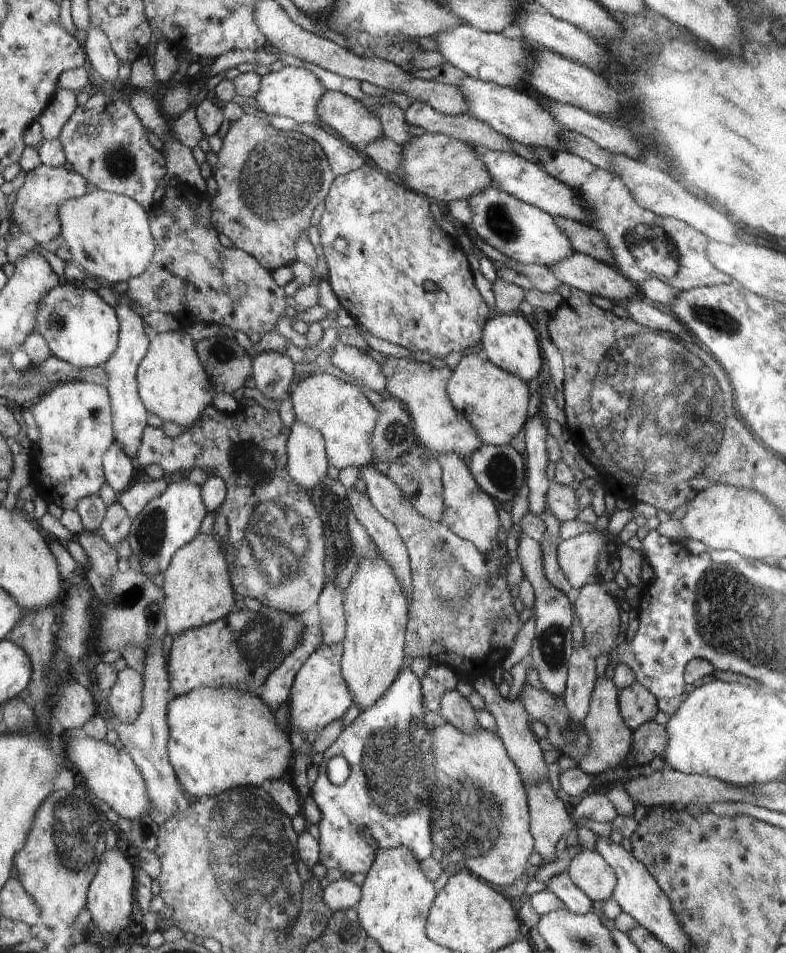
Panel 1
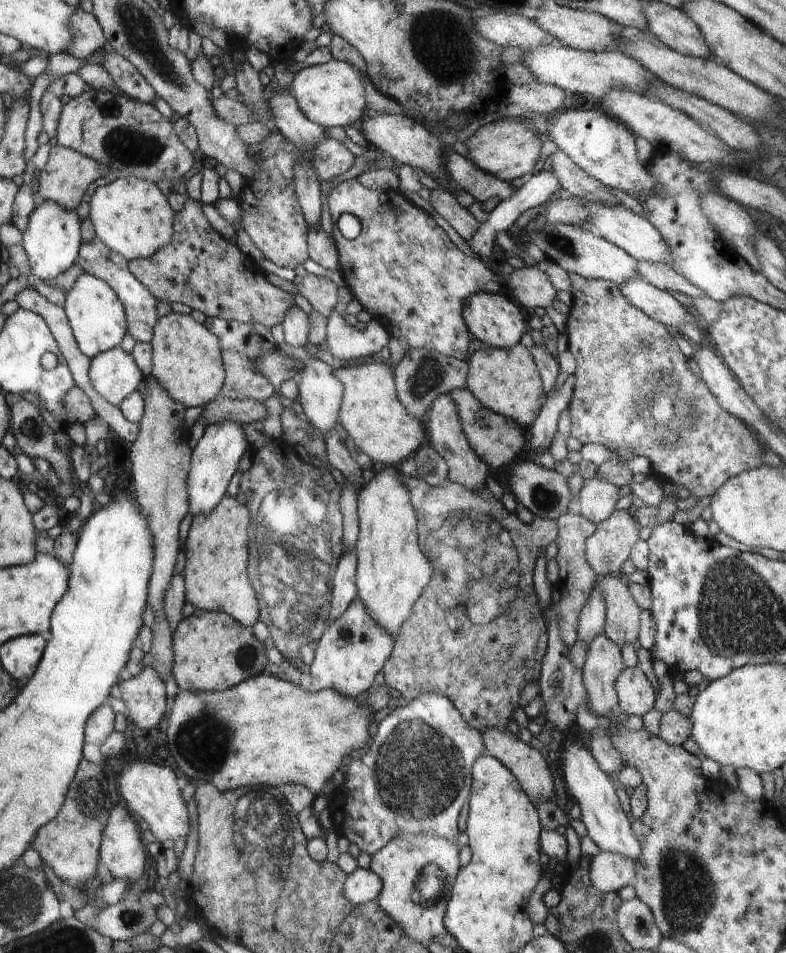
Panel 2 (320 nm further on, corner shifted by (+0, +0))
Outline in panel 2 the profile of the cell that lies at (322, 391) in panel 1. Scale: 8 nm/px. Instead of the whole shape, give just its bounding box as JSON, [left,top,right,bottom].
[333,362,426,467]

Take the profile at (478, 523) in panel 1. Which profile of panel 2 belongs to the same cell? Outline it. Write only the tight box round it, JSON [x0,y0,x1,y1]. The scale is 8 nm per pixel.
[427,394,488,490]

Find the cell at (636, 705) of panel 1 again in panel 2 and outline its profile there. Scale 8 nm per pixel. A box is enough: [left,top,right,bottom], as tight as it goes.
[616,666,654,723]

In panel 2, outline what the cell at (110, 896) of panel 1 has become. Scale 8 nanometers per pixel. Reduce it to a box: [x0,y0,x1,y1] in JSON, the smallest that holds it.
[101,803,146,884]

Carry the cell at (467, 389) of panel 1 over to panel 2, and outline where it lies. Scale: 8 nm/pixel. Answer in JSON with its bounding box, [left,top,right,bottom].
[467,345,544,429]

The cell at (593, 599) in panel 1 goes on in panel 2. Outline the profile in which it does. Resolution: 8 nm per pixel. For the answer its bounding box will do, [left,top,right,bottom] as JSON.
[598,574,640,647]

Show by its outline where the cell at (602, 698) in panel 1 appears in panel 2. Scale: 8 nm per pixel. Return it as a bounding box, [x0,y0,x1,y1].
[581,632,625,716]

